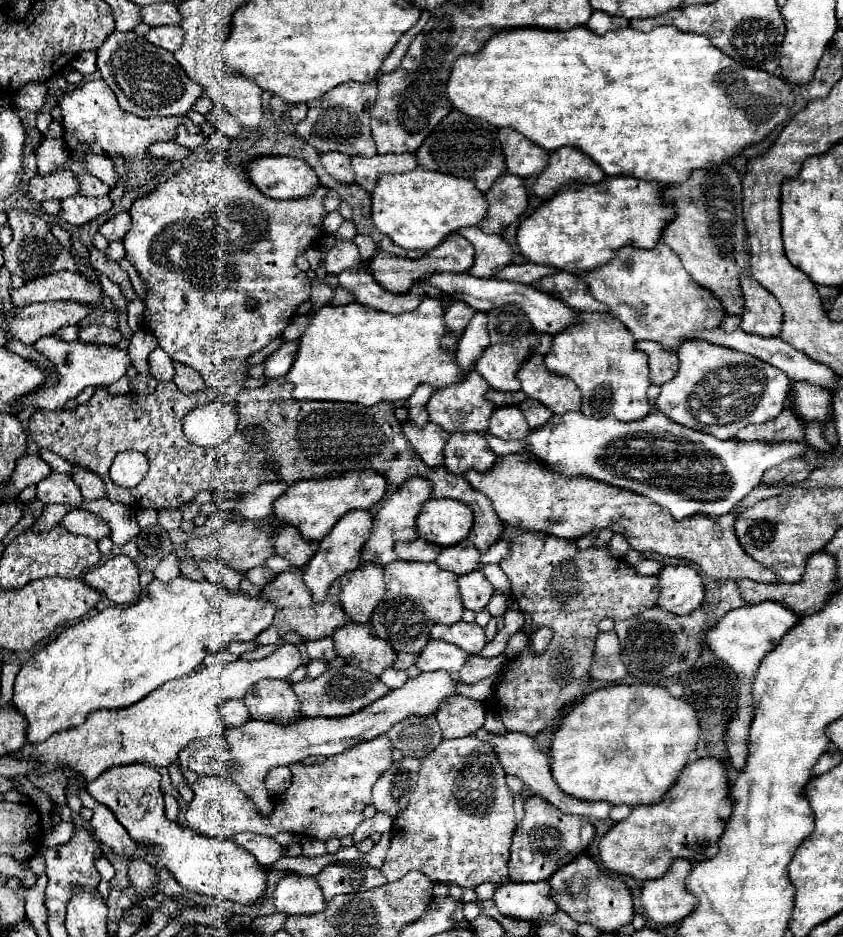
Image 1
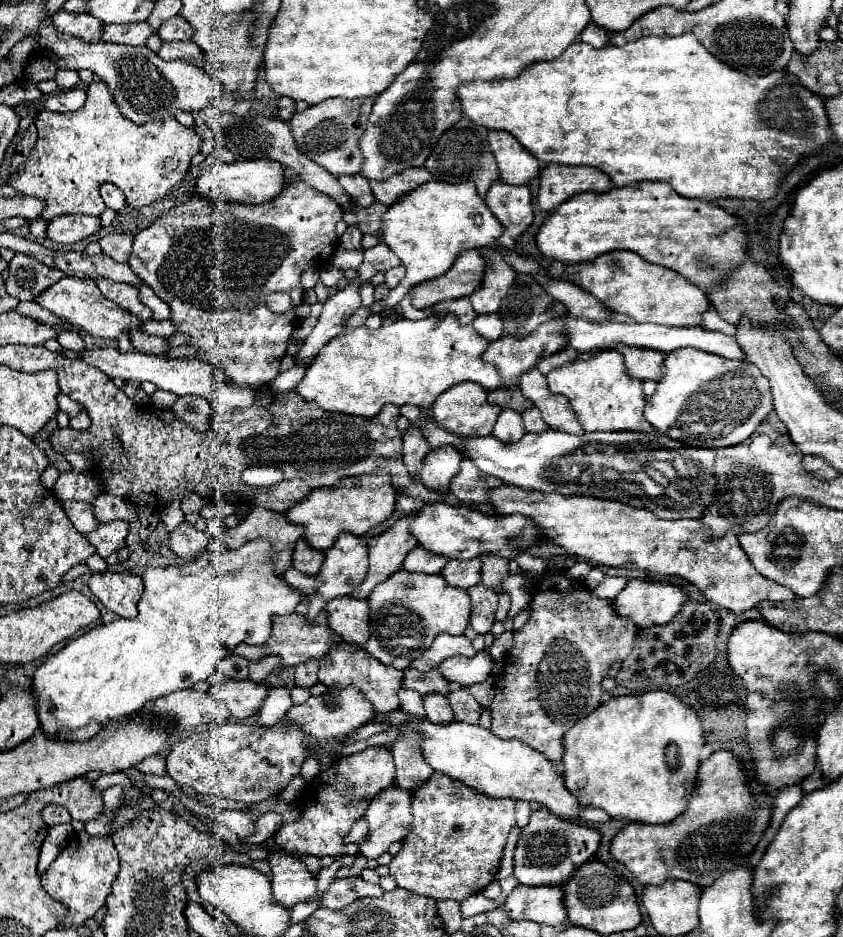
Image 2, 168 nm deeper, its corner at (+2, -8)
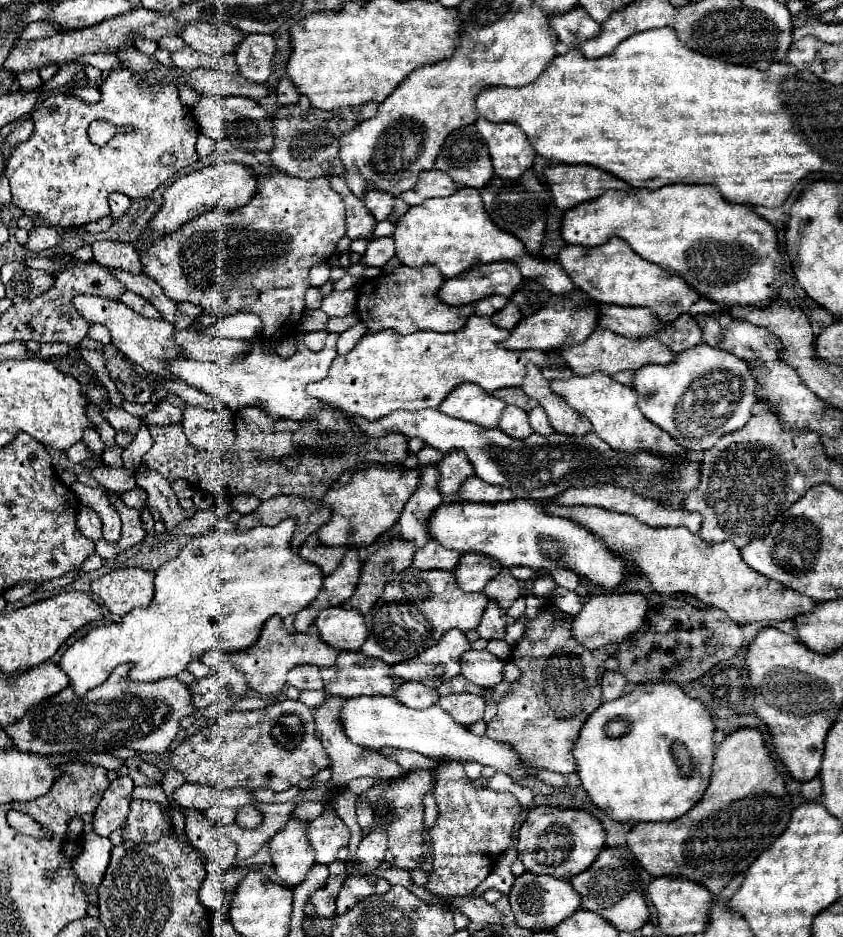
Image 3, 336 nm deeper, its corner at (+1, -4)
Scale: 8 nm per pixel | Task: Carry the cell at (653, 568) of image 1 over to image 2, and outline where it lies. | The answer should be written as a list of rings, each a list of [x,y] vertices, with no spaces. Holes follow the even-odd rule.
[[[606,576],[602,580],[602,584],[598,588],[592,590],[594,596],[598,598],[616,598],[618,592],[622,592],[622,588],[628,584],[628,578],[620,578],[620,576]]]

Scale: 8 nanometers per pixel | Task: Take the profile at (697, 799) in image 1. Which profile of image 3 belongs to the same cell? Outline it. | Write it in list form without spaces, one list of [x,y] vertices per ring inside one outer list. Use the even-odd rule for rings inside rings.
[[[741,728],[715,748],[709,786],[699,804],[671,822],[637,822],[627,832],[627,848],[651,876],[683,876],[719,896],[727,882],[743,874],[785,830],[783,822],[787,826],[791,808],[783,772],[771,758],[763,734],[755,728]]]

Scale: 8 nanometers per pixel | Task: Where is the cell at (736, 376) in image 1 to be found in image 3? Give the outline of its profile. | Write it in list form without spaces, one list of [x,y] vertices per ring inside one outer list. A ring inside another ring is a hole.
[[[697,344],[693,348],[687,348],[683,352],[675,352],[673,360],[669,364],[647,364],[643,370],[635,372],[633,388],[639,394],[639,408],[653,424],[657,424],[661,430],[669,432],[685,450],[703,452],[715,446],[715,442],[723,434],[731,434],[741,430],[749,418],[753,404],[759,400],[757,396],[757,380],[753,376],[751,364],[747,360],[741,360],[725,350]]]

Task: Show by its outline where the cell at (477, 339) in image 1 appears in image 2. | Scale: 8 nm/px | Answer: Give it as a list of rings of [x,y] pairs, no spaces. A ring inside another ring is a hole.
[[[482,314],[476,316],[474,324],[472,324],[488,342],[494,342],[502,336],[502,318],[498,318],[498,314]]]

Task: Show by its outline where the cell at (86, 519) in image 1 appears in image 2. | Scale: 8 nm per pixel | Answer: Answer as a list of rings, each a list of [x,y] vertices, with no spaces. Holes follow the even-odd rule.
[[[126,520],[100,524],[92,534],[86,534],[90,544],[96,546],[96,552],[102,558],[108,558],[110,554],[124,548],[126,546],[126,536],[128,536],[128,522]]]

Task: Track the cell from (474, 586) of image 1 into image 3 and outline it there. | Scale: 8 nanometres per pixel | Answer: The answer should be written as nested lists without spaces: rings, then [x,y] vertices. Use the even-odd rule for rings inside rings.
[[[489,600],[481,622],[477,626],[477,632],[481,638],[491,640],[491,638],[505,638],[505,612],[499,608],[495,600]]]

